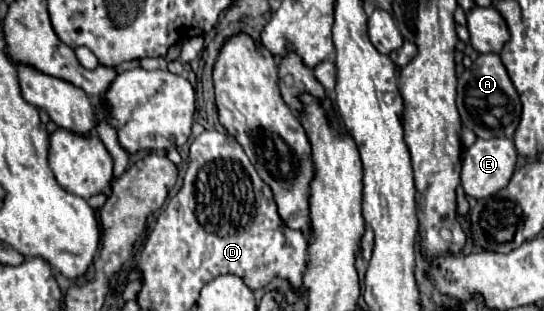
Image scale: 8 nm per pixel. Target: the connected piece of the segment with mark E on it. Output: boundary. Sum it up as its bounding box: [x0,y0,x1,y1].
[462,139,516,199]

